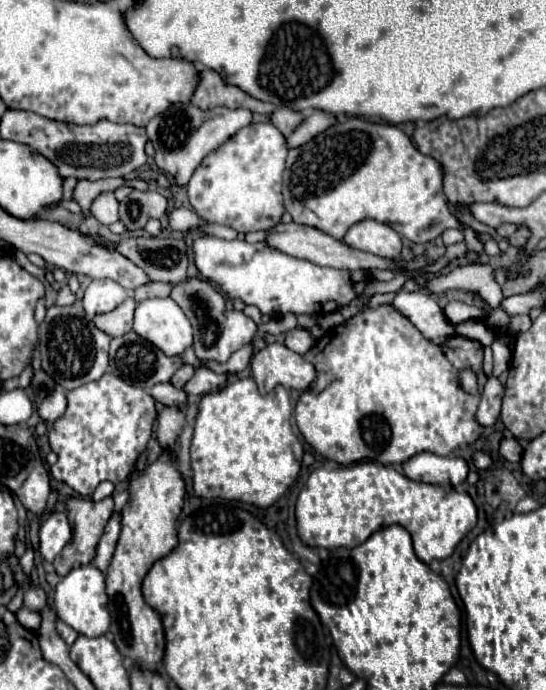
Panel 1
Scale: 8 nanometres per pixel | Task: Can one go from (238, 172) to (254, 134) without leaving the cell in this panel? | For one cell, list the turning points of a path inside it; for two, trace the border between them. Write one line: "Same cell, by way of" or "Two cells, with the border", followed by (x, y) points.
Same cell, by way of (247, 154)

